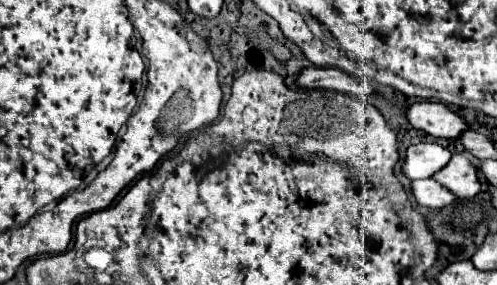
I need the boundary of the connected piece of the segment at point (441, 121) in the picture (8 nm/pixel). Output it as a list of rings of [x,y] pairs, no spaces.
[[[434,101],[410,103],[404,115],[414,129],[420,129],[432,137],[444,137],[454,141],[462,131],[466,131],[464,119],[460,119],[450,107],[442,103]]]

